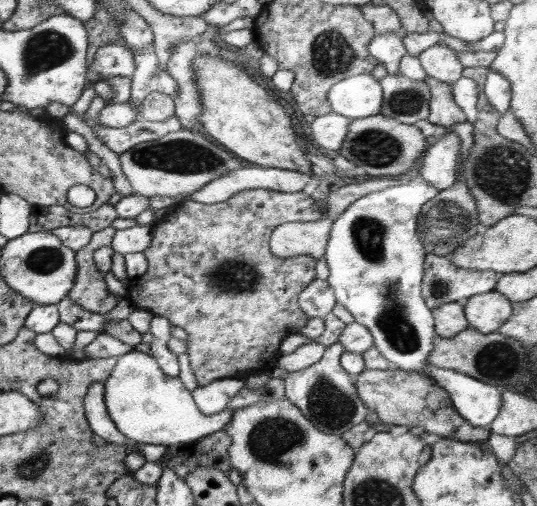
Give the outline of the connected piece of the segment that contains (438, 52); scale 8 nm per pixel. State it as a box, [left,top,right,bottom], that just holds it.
[417,44,463,84]

